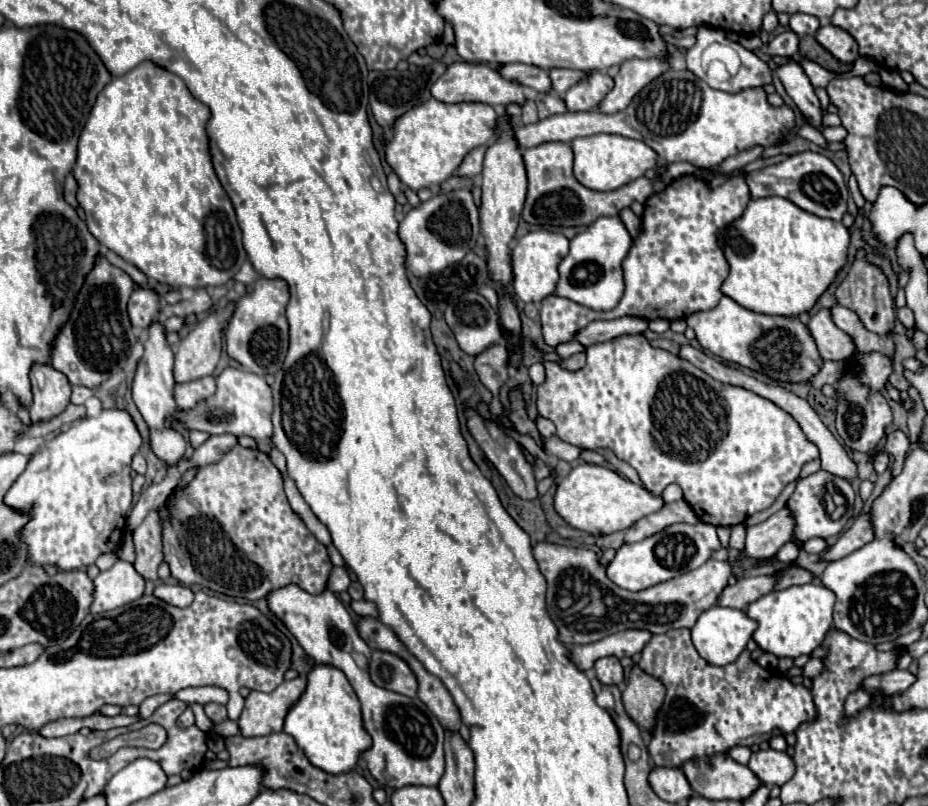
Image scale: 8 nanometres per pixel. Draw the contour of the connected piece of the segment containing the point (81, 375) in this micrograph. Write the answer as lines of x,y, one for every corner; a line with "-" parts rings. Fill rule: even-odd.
101,256
81,288
69,322
55,338
51,366
63,372
71,386
97,388
107,378
123,370
137,342
131,322
127,320
127,300
133,292
133,280
121,268
115,268

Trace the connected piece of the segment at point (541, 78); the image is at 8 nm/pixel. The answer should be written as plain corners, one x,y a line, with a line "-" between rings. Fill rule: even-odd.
503,64
497,68
497,72
505,80
513,80
513,82
519,82
523,86
531,86
539,92
551,92
549,72
543,68
535,68
529,64

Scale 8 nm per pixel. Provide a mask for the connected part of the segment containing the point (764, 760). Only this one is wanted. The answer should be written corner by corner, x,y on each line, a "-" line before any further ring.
771,748
753,752
747,766
767,786
773,786
773,784
783,786
795,774
795,764
791,756
787,756
787,752
775,752

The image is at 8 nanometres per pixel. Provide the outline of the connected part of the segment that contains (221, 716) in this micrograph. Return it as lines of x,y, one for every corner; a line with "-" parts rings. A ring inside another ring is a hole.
213,702
205,704
205,712
213,720
213,724
219,724
219,722
223,722
227,718
227,710
225,710
223,704
213,704

